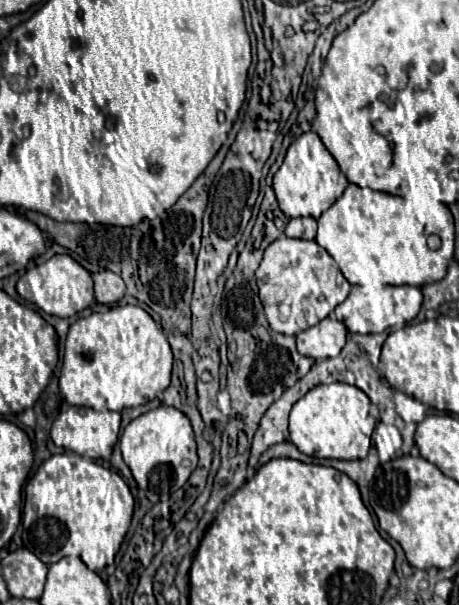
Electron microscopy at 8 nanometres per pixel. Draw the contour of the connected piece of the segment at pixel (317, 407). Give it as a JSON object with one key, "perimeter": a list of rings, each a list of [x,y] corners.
{"perimeter":[[[320,384],[302,396],[289,415],[289,441],[306,456],[362,460],[370,450],[372,432],[379,419],[379,410],[368,396],[350,384]]]}

